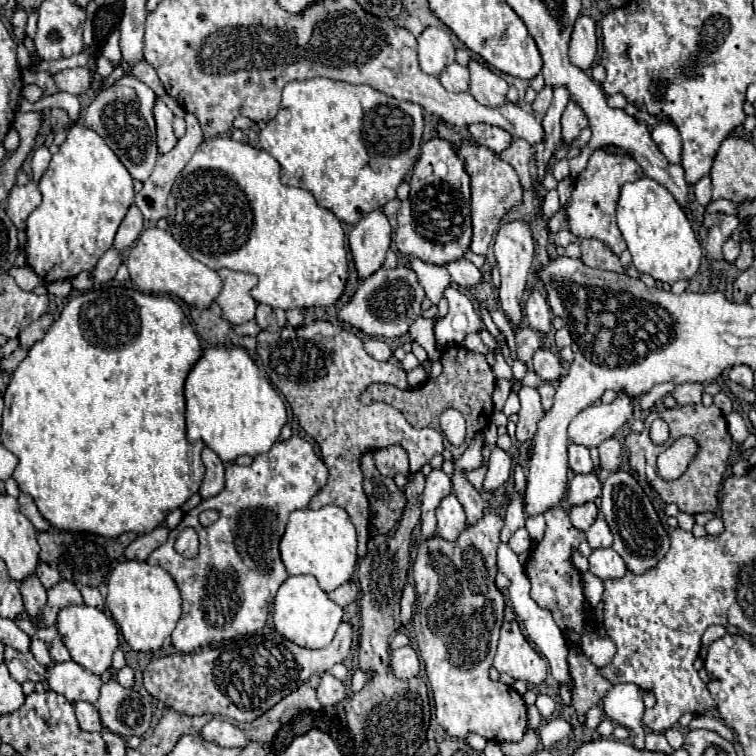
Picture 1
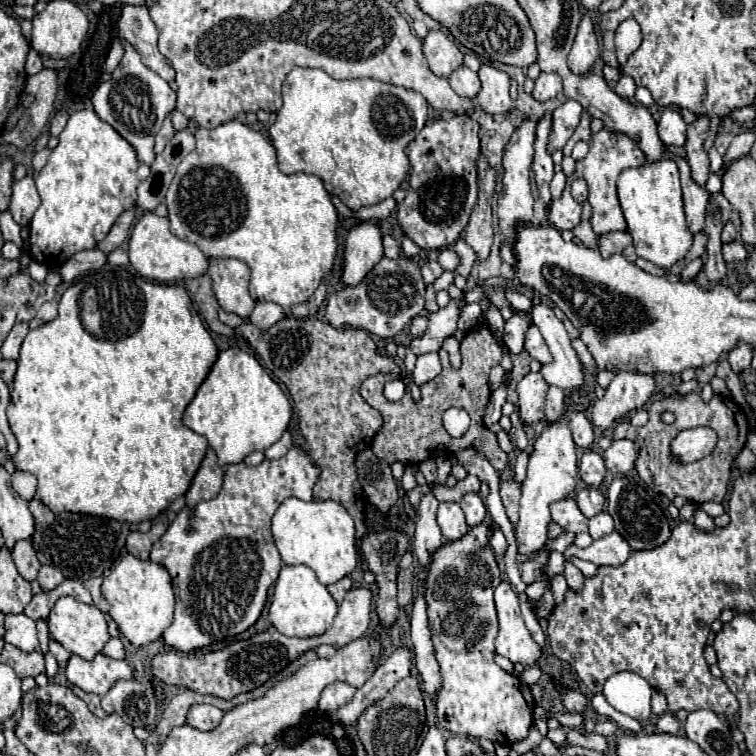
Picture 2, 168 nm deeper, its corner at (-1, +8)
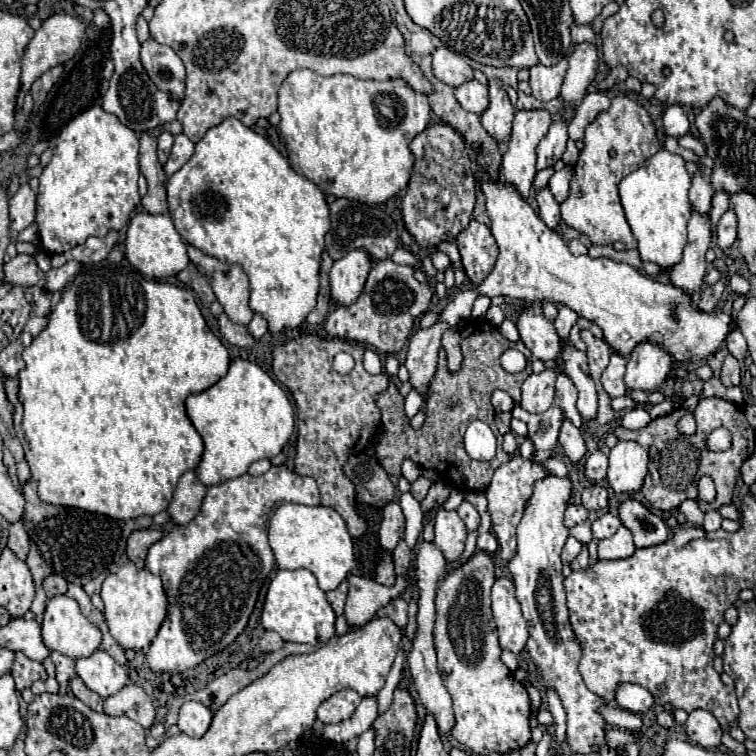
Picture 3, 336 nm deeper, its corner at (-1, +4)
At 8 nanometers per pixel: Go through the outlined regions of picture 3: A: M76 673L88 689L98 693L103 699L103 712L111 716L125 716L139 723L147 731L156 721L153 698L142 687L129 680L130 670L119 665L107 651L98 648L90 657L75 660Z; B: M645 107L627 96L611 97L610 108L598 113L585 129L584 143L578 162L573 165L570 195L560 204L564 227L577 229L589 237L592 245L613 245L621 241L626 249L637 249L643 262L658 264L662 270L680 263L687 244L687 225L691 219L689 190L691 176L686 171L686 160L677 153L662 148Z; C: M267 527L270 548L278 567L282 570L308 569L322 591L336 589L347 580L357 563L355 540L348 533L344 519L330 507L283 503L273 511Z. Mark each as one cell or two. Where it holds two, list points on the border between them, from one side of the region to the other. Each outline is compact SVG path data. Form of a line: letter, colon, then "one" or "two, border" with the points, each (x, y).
A: two, border (130, 681), (117, 691), (103, 700)
B: two, border (661, 148), (632, 170), (617, 185), (620, 204), (629, 229), (637, 242), (637, 248)
C: one

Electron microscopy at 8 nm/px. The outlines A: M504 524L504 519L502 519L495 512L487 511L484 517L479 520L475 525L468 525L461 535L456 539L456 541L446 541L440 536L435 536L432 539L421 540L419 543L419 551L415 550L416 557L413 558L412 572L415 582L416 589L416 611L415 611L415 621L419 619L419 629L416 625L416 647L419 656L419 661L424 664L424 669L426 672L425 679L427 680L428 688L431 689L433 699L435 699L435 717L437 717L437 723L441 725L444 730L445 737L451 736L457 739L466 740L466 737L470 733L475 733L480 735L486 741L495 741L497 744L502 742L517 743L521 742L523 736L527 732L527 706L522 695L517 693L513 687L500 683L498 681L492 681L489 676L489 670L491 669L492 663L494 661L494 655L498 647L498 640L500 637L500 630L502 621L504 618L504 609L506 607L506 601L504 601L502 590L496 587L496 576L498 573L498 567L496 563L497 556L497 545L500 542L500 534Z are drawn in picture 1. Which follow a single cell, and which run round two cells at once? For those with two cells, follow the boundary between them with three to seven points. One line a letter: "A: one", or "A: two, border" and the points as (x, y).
A: one

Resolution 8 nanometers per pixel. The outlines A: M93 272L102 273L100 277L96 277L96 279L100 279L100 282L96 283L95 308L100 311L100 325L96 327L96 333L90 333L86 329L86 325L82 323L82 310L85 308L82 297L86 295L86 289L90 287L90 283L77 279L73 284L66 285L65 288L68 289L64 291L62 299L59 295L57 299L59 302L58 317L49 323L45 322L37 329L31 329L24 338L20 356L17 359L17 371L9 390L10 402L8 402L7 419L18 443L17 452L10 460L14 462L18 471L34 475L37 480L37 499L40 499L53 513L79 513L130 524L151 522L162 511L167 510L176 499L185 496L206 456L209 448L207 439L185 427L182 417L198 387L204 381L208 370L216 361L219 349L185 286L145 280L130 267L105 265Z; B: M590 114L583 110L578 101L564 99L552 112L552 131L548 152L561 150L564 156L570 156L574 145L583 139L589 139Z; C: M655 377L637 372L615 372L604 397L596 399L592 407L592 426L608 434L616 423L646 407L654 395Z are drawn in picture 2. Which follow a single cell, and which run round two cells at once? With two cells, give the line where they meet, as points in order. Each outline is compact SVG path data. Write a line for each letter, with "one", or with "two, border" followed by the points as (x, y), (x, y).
A: one
B: two, border (583, 110), (579, 122), (561, 150)
C: one

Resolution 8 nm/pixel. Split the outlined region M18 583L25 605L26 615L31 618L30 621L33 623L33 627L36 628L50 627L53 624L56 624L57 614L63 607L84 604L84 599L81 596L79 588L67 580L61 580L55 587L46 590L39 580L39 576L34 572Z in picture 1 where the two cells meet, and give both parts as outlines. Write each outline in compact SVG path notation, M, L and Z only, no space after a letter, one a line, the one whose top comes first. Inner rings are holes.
M34 572L18 583L25 605L26 615L30 618L39 616L47 600L47 590L43 587L39 576Z
M61 580L55 587L47 590L47 600L39 616L31 618L33 627L50 627L56 624L57 614L68 605L82 605L84 599L79 588L67 580Z

